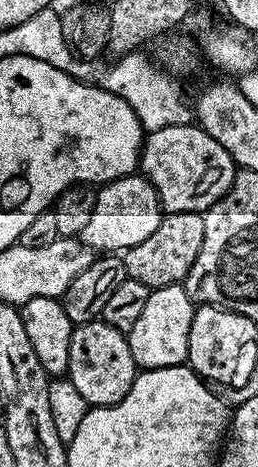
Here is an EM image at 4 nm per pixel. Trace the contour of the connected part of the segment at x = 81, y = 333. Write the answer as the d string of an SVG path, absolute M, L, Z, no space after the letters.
M102 321L81 323L73 326L70 339L69 365L66 377L82 393L82 397L93 407L113 407L135 381L138 368L130 353L125 332L114 329Z

